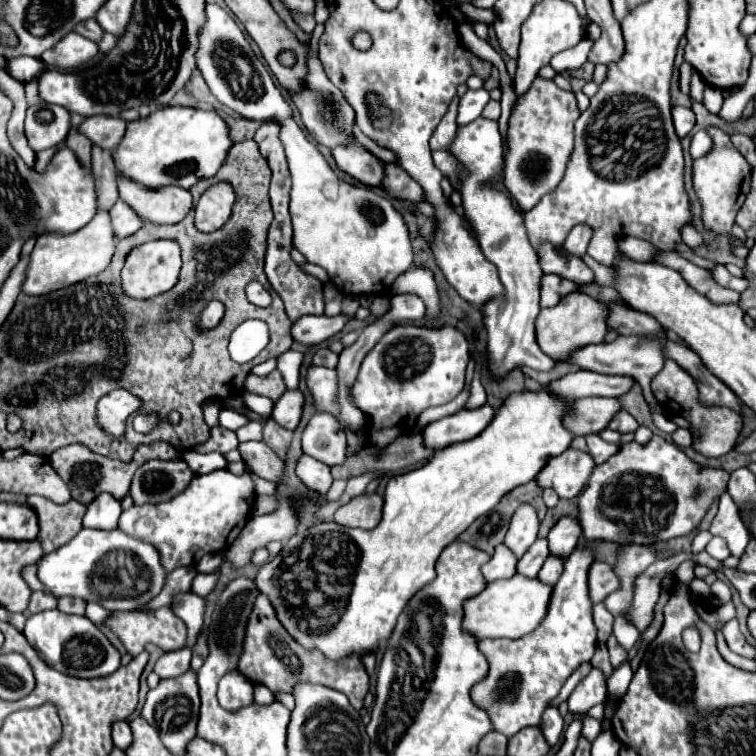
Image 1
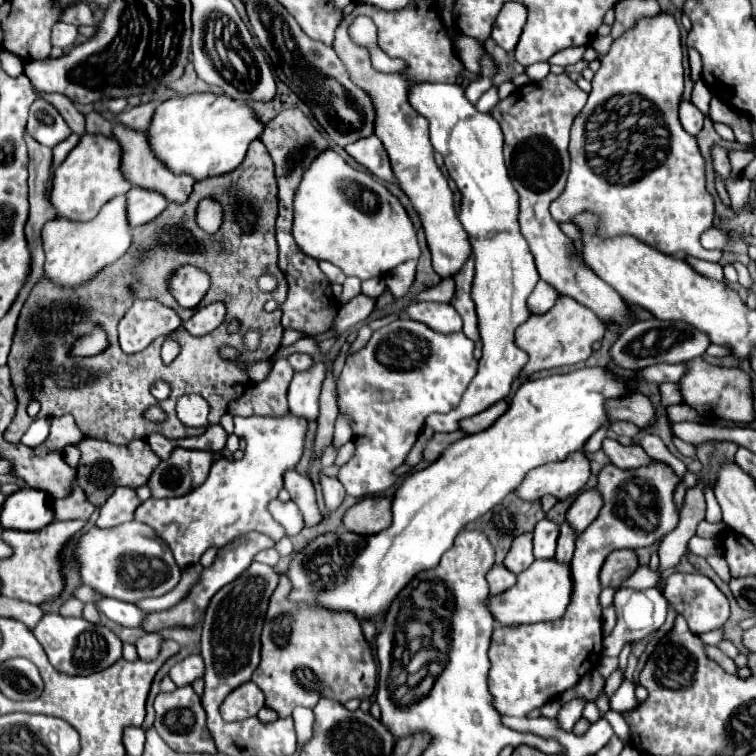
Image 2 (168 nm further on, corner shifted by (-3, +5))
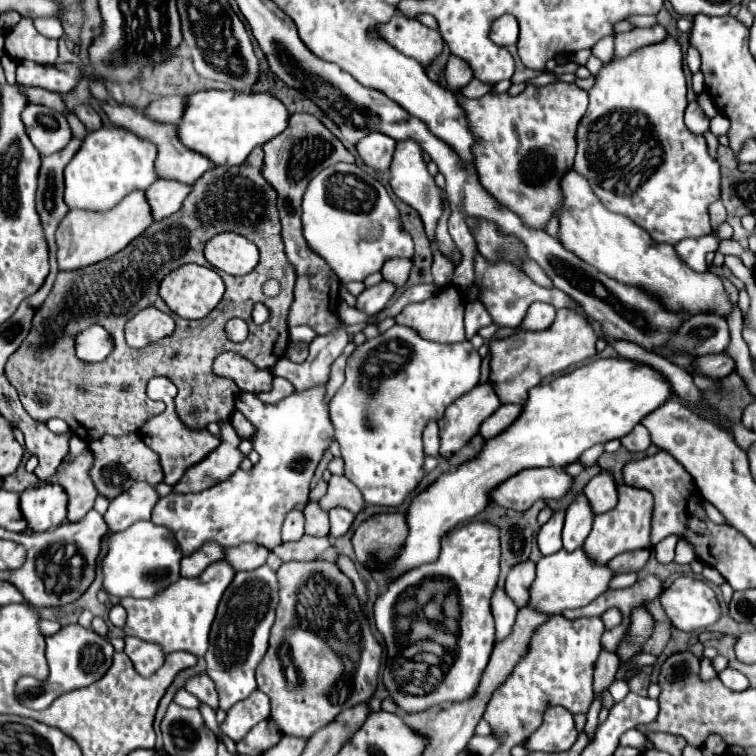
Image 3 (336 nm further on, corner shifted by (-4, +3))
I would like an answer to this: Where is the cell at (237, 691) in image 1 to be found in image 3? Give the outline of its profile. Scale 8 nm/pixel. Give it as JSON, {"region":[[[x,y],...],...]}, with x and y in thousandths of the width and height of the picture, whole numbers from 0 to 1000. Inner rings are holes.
{"region":[[[335,914],[327,925],[316,927],[300,940],[300,951],[292,956],[292,967],[316,983],[348,951],[356,951],[356,922],[345,914]]]}

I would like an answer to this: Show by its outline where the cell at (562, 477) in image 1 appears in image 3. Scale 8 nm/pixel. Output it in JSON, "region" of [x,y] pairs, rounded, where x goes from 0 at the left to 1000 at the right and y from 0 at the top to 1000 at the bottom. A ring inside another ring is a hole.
{"region":[[[692,620],[689,626],[668,634],[660,644],[655,644],[647,657],[663,671],[694,676],[710,660],[742,660],[753,649],[755,639],[758,634],[742,620]]]}

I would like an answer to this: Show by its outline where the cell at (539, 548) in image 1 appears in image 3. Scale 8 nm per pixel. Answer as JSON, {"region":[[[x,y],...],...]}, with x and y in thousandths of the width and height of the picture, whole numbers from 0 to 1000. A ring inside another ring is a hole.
{"region":[[[731,676],[731,684],[716,697],[713,710],[710,710],[710,721],[713,721],[713,726],[716,726],[718,734],[737,731],[745,724],[742,721],[745,687],[747,687],[747,676]]]}

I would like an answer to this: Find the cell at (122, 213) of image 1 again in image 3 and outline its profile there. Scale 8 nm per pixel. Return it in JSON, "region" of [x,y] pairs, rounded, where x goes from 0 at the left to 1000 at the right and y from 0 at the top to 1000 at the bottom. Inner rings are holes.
{"region":[[[224,237],[205,239],[192,253],[194,266],[202,276],[205,292],[213,292],[213,290],[234,282],[234,276],[239,276],[239,269],[245,266],[250,253],[253,253],[253,245],[245,245],[245,242],[234,242],[234,239],[224,239]]]}

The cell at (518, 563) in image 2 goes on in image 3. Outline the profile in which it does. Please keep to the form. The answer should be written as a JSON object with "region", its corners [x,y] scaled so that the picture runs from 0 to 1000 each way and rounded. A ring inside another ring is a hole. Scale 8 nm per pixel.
{"region":[[[702,742],[687,745],[673,755],[668,782],[681,795],[684,806],[694,803],[694,795],[700,795],[700,774],[705,771],[705,763],[708,763],[708,745]]]}

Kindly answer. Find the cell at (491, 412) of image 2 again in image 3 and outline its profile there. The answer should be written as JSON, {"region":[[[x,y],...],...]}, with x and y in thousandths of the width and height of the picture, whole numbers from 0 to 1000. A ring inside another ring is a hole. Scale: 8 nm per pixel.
{"region":[[[663,536],[639,562],[636,562],[636,575],[642,581],[657,578],[660,573],[665,573],[692,544],[692,536]]]}

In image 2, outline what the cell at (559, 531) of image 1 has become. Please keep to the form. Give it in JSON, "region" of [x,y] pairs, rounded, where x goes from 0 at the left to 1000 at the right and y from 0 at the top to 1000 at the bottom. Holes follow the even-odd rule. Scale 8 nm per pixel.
{"region":[[[788,647],[770,649],[762,657],[762,663],[754,668],[754,673],[749,676],[749,689],[767,708],[788,687],[794,671],[796,671],[796,663],[794,663],[794,655]]]}

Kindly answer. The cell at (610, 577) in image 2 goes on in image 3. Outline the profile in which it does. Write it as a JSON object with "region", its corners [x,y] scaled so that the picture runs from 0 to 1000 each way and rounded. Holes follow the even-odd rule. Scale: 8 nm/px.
{"region":[[[843,726],[843,729],[829,729],[829,731],[821,731],[816,737],[811,737],[806,742],[806,750],[816,758],[832,758],[832,755],[848,755],[851,747],[856,745],[858,739],[858,726]]]}

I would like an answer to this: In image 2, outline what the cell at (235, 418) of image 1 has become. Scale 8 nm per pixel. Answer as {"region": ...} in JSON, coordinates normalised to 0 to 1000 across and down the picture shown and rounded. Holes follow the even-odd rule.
{"region":[[[384,546],[376,552],[317,552],[317,549],[312,549],[310,552],[310,573],[325,578],[325,597],[323,597],[323,604],[317,610],[291,607],[278,618],[275,634],[265,644],[259,644],[259,649],[251,649],[249,655],[228,657],[228,660],[196,660],[188,665],[188,671],[180,673],[177,687],[201,697],[212,708],[212,713],[220,716],[220,721],[225,724],[238,753],[243,753],[249,747],[259,747],[265,742],[267,731],[275,729],[278,724],[291,726],[299,718],[304,718],[310,710],[325,708],[331,702],[352,705],[362,716],[376,710],[376,697],[360,687],[352,668],[373,647],[376,623],[392,618],[392,612],[399,602],[405,554],[397,554],[397,552],[384,549]]]}

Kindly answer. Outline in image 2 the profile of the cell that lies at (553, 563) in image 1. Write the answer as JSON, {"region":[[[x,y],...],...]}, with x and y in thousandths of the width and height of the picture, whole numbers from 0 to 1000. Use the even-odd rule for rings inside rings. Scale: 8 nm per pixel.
{"region":[[[751,692],[741,694],[741,710],[738,710],[738,726],[733,739],[738,745],[754,745],[757,731],[759,731],[759,716],[762,716],[762,705],[754,700]]]}

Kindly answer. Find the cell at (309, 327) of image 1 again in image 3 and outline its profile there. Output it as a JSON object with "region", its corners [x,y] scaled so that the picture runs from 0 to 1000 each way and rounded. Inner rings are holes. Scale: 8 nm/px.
{"region":[[[504,372],[493,380],[485,380],[475,393],[472,393],[472,409],[488,417],[501,414],[504,409],[512,406],[512,401],[517,398],[517,393],[522,390],[525,380],[515,372]]]}

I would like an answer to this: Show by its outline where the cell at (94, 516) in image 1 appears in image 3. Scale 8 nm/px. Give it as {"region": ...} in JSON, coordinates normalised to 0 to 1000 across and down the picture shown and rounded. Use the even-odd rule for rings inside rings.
{"region":[[[179,639],[173,647],[163,649],[157,657],[152,657],[139,679],[139,689],[144,700],[165,702],[179,689],[200,687],[200,676],[210,663],[210,652],[197,639]]]}

